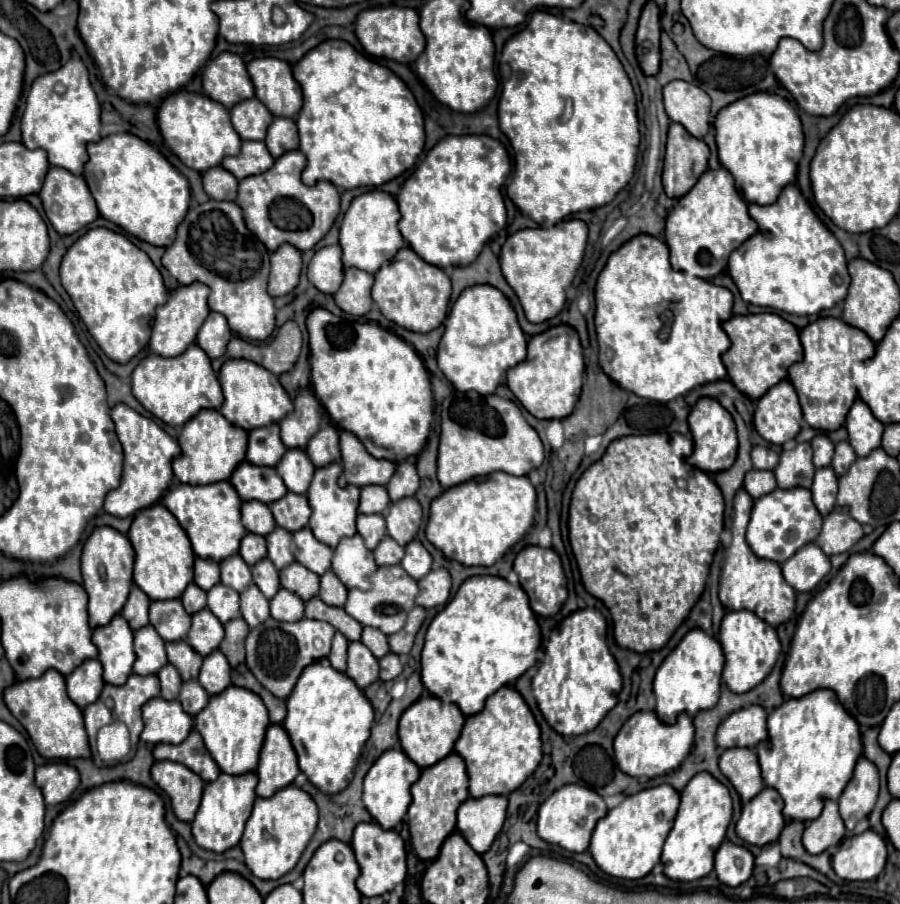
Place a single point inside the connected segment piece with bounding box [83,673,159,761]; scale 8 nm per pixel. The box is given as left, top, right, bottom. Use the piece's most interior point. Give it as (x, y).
(123, 703)

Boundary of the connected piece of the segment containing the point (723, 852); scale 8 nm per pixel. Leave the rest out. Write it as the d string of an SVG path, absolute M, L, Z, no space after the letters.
M723 841L715 853L715 873L721 883L737 887L745 883L753 873L753 855L747 847Z

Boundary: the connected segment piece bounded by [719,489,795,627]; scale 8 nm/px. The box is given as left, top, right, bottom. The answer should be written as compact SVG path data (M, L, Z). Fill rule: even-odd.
M739 489L733 501L735 517L733 517L733 527L731 527L731 545L725 549L725 563L721 569L721 583L719 583L719 599L725 609L749 609L769 625L777 627L793 615L795 609L795 589L783 581L781 565L769 559L757 557L745 539L745 529L749 523L749 511L753 507L753 497L745 491Z

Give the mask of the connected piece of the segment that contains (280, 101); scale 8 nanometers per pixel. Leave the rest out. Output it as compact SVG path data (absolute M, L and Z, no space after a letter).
M261 57L253 59L247 71L255 85L255 97L263 101L275 117L297 117L303 95L289 63L275 57Z

